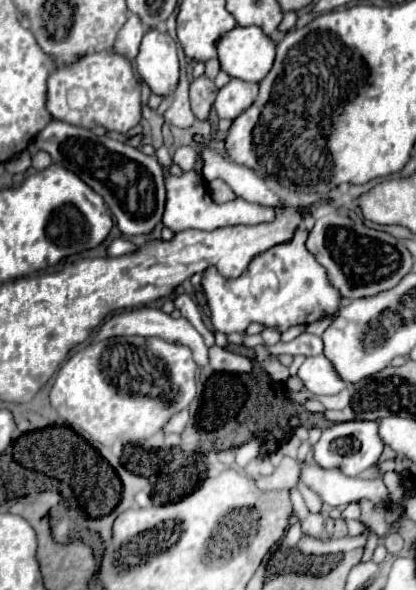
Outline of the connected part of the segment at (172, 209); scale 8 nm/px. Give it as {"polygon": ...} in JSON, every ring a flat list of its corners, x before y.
{"polygon":[[197,156,195,168,181,174,181,176,173,176,169,174,165,178,165,186,167,186,167,206,165,206,165,214,163,214,163,224,169,226,173,232,181,232,187,228,195,228,195,230,215,230,221,226,233,226,233,224,259,224,259,222,269,222,275,218,275,210,269,206,259,206,259,204,251,204,243,198,235,198,231,202,225,204,215,204,211,200,209,188,203,180,203,158]]}

